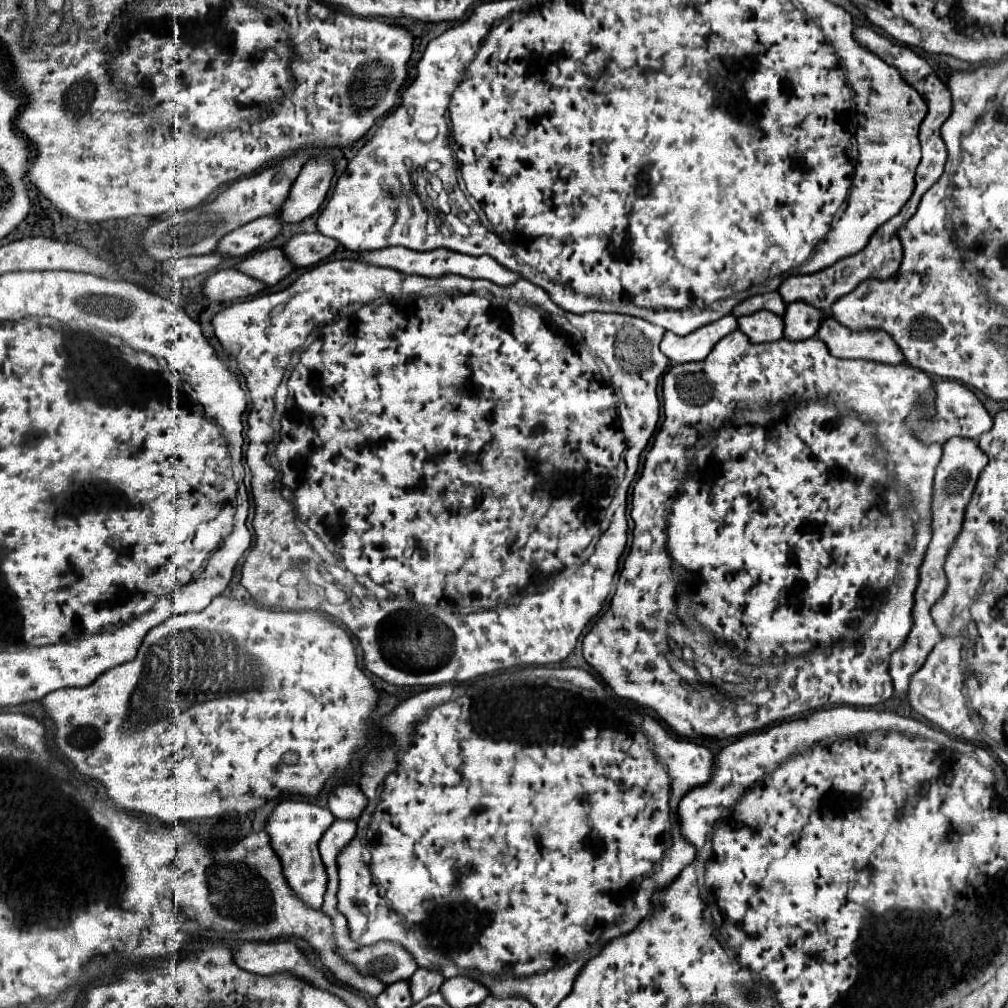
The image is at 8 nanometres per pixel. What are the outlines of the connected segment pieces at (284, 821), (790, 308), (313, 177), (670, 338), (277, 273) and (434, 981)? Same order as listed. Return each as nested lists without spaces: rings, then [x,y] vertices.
[[[283,798],[273,814],[269,816],[265,824],[265,832],[271,836],[271,846],[275,854],[281,860],[283,866],[283,876],[287,886],[293,890],[295,898],[299,898],[303,904],[311,908],[321,908],[325,886],[327,886],[327,874],[325,866],[321,862],[321,856],[317,852],[317,842],[321,834],[333,824],[333,814],[329,814],[327,808],[321,808],[317,804],[305,802],[305,800],[295,800],[295,798]]]
[[[791,302],[785,308],[783,318],[787,316],[783,338],[789,340],[805,340],[817,334],[819,324],[823,320],[821,310],[813,310],[813,306],[805,306],[805,302]]]
[[[321,156],[317,160],[309,160],[293,182],[287,200],[277,210],[277,218],[281,218],[281,222],[301,222],[317,212],[331,186],[331,178],[333,164],[329,158]]]
[[[727,314],[725,318],[711,322],[709,326],[701,326],[687,336],[665,332],[661,340],[661,352],[673,362],[705,360],[713,346],[733,330],[737,330],[737,318],[733,314]]]
[[[269,248],[257,250],[255,254],[235,264],[235,268],[267,286],[275,286],[293,270],[293,264],[285,258],[285,254],[279,248]]]
[[[417,968],[415,974],[409,978],[411,1000],[419,1002],[419,1000],[423,1000],[429,994],[439,992],[443,980],[445,978],[441,974],[437,974],[437,972],[431,972],[431,970],[425,970],[425,968]]]

